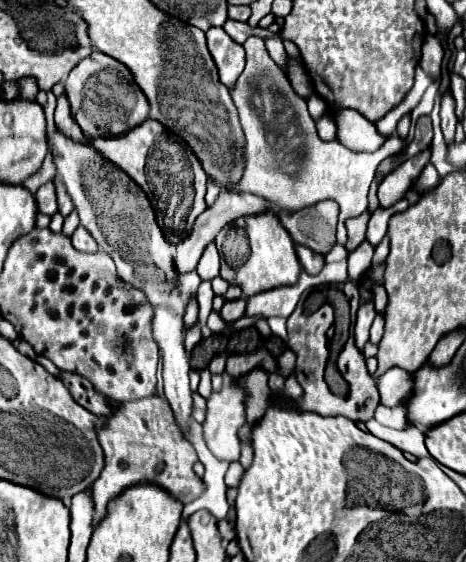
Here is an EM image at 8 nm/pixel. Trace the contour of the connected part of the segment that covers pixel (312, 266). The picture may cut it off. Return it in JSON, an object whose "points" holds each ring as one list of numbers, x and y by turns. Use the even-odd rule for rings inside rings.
{"points":[[296,244,296,254,298,254,298,260,308,274,320,274,324,270,324,264,326,264,324,256,318,252,312,252,308,246]]}

